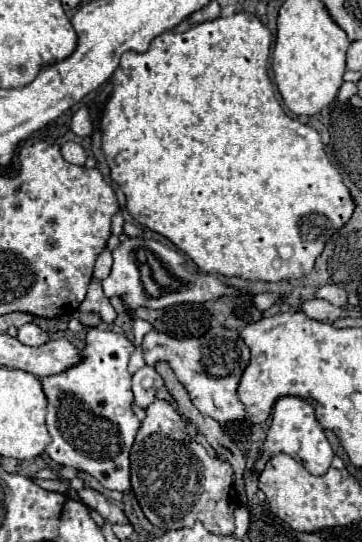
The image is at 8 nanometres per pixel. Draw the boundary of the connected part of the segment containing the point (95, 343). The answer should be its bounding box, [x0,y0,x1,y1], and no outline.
[40,329,142,493]

